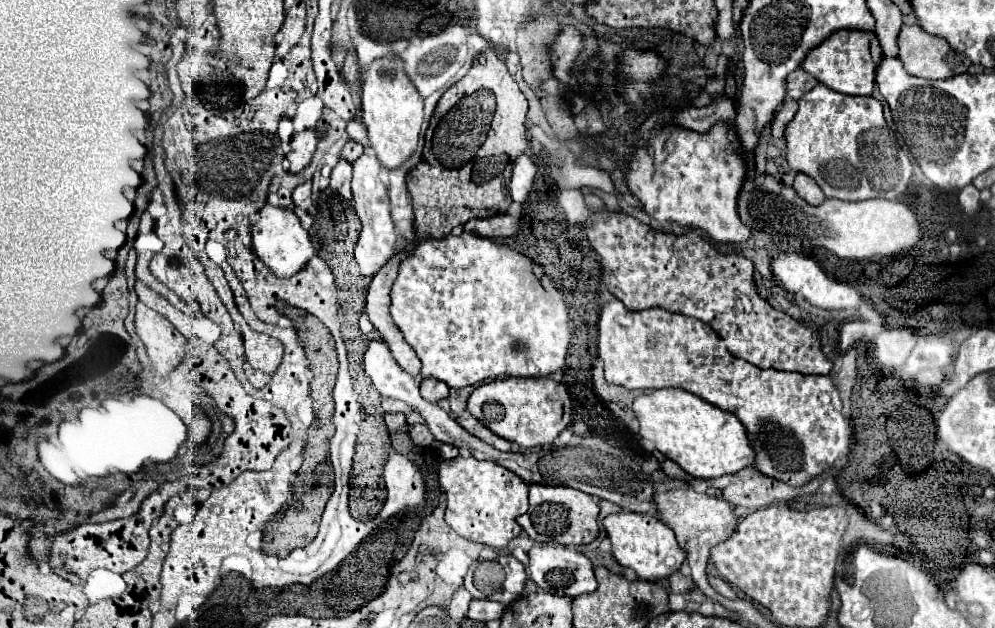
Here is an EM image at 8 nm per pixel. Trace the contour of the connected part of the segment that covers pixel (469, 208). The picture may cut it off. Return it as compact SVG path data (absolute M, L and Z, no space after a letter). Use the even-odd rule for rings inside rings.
M424 148L424 156L418 162L418 166L414 166L408 176L406 176L406 184L412 196L412 206L414 206L414 232L416 232L416 242L422 242L426 238L446 238L456 226L466 224L472 218L490 218L490 216L498 216L504 214L510 206L510 192L508 192L508 182L510 182L510 172L512 166L508 164L508 168L498 174L496 178L482 182L482 184L474 184L472 182L472 164L468 164L468 160L464 160L464 156L468 156L468 152L472 152L472 148L464 148L464 152L456 152L456 156L460 156L460 160L456 160L456 164L440 164L440 160L436 160L436 156L432 156L432 152L428 152L428 148ZM502 194L508 196L506 202L492 202L490 196Z

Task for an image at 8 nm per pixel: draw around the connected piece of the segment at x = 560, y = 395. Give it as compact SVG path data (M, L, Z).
M504 378L504 380L494 380L478 386L468 398L468 412L474 418L478 418L486 428L490 428L494 434L510 442L516 442L520 448L534 448L534 446L552 444L556 436L570 424L572 402L566 386L552 378Z

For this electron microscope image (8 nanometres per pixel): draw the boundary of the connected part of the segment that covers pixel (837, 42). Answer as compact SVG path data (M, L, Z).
M838 30L832 36L828 36L820 46L816 46L802 62L802 70L816 76L818 82L824 86L842 92L842 94L856 94L866 96L872 92L876 68L882 58L882 48L876 40L874 32L862 32L862 30Z

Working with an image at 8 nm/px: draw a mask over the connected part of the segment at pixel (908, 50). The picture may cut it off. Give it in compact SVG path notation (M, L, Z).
M906 26L898 36L898 58L912 76L930 80L950 78L970 68L970 60L952 50L948 42L924 32L920 26Z

